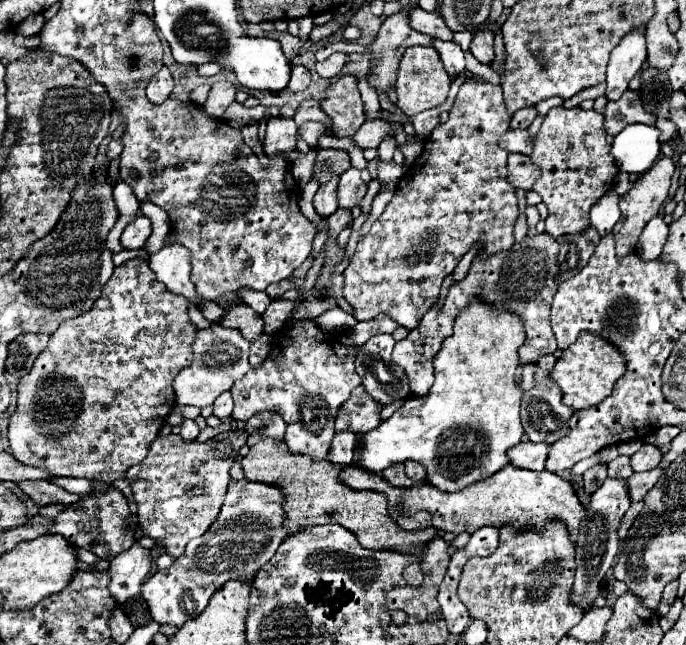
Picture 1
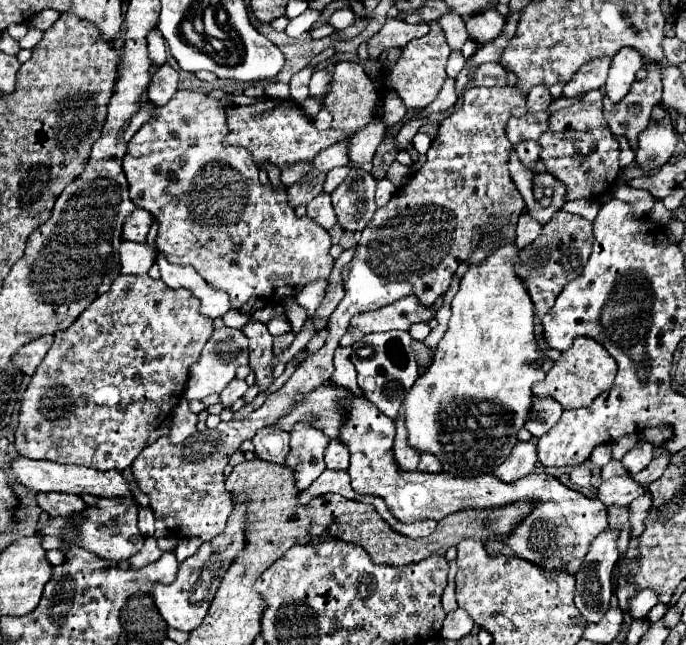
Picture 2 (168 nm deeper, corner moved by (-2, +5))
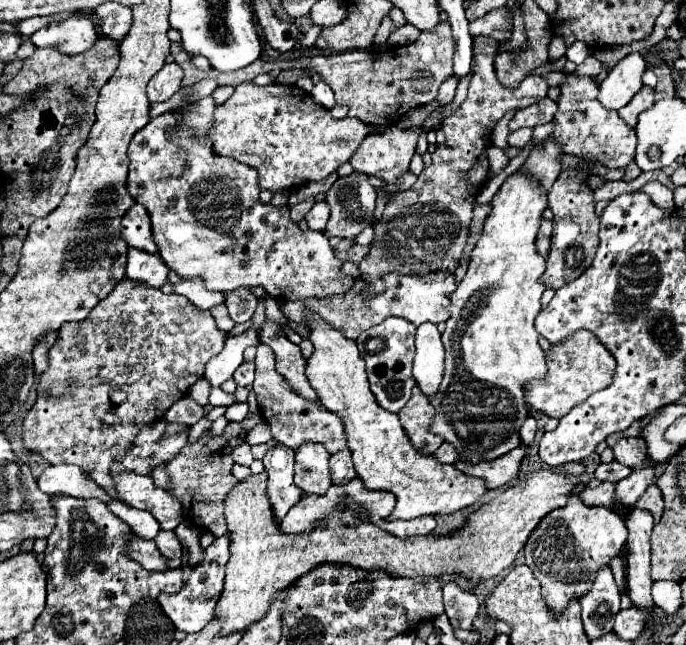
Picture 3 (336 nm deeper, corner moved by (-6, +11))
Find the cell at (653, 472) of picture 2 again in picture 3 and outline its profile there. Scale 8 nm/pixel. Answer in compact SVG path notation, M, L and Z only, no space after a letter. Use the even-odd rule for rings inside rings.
M645 465L639 469L633 469L629 477L621 479L617 483L617 501L615 507L633 507L635 501L647 491L649 485L655 483L655 467Z

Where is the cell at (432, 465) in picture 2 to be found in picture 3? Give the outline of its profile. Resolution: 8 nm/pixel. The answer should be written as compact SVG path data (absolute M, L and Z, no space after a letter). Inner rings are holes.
M443 443L443 445L433 453L433 457L435 457L439 463L455 463L455 461L457 461L457 451L453 449L453 445Z

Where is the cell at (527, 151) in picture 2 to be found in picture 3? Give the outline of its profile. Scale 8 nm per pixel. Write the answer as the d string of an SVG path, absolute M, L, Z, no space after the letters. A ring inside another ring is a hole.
M521 129L521 131L513 131L511 135L509 135L509 145L513 145L513 147L525 147L529 141L531 141L531 137L533 137L533 129Z

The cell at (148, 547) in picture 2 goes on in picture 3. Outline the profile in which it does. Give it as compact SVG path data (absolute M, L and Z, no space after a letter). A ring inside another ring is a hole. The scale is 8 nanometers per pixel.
M159 531L159 535L155 537L155 543L157 543L157 549L161 551L163 557L167 557L167 559L181 557L181 543L173 531Z

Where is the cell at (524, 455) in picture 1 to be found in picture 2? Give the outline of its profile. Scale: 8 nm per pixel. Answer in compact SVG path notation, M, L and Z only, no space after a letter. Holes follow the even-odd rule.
M535 441L517 443L513 447L511 455L493 471L493 475L497 475L497 479L501 479L503 483L513 483L513 481L529 475L535 467L535 461L537 461Z

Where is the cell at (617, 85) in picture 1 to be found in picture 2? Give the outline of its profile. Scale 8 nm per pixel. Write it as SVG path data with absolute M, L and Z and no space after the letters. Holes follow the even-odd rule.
M623 47L615 57L613 57L613 65L605 83L605 95L609 97L609 101L619 103L631 89L633 81L635 81L635 73L643 67L643 59L641 55L631 49L631 47Z

